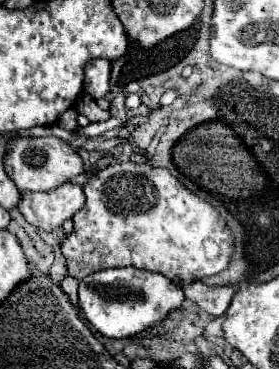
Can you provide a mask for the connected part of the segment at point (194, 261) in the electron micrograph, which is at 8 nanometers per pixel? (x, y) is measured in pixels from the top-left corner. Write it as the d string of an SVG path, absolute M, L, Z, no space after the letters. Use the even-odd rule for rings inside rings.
M116 163L116 165L110 165L106 169L100 169L98 173L94 173L86 185L84 185L84 193L86 193L86 211L82 207L82 211L78 211L78 215L74 215L74 231L70 235L64 237L62 241L62 255L66 257L66 269L68 269L68 275L74 277L74 279L84 279L86 275L90 273L96 273L96 271L102 271L102 269L108 269L108 267L138 267L138 269L148 269L148 271L154 271L154 273L162 273L166 279L170 279L174 285L182 287L182 285L188 285L192 281L198 281L202 277L210 277L210 275L218 275L220 271L224 271L228 267L228 261L230 261L230 255L232 255L232 233L230 229L226 227L226 223L220 219L220 215L216 213L216 209L206 203L204 199L200 199L198 195L194 195L192 191L188 191L178 179L174 179L170 175L170 171L166 169L160 169L160 167L152 167L152 165L146 165L146 163Z

